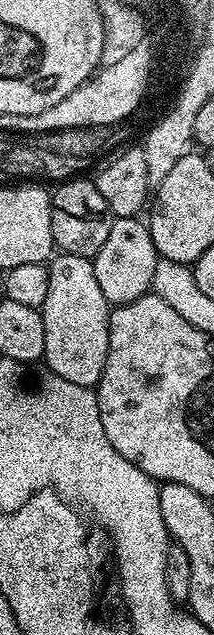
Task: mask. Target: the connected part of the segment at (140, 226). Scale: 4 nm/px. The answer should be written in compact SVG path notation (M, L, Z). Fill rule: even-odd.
M114 217L112 231L104 239L104 247L93 257L96 283L104 291L104 299L111 306L130 305L136 299L146 296L152 289L152 275L159 260L156 247L152 243L149 224L138 217Z

